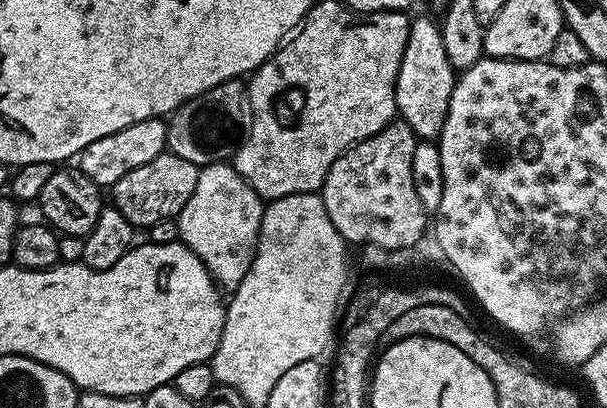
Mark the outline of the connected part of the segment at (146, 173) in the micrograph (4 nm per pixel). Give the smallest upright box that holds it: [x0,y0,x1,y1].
[111,150,198,230]

